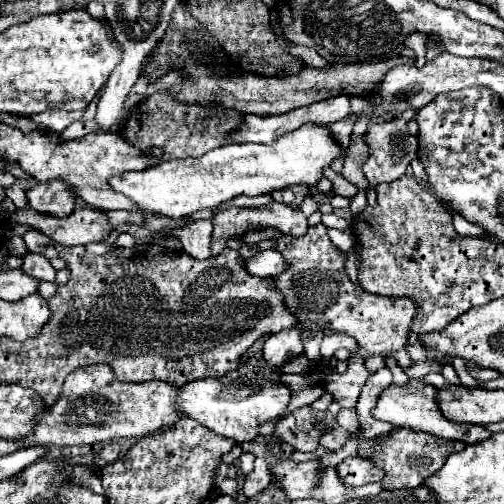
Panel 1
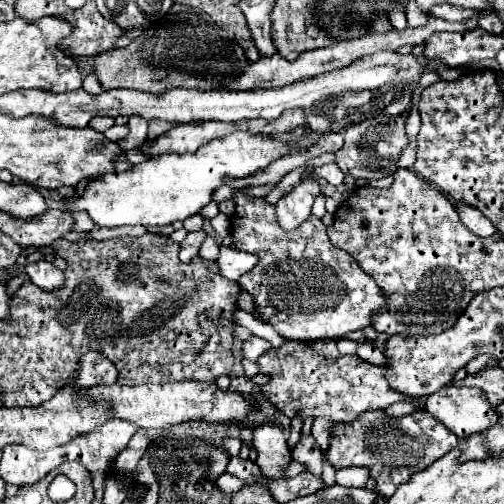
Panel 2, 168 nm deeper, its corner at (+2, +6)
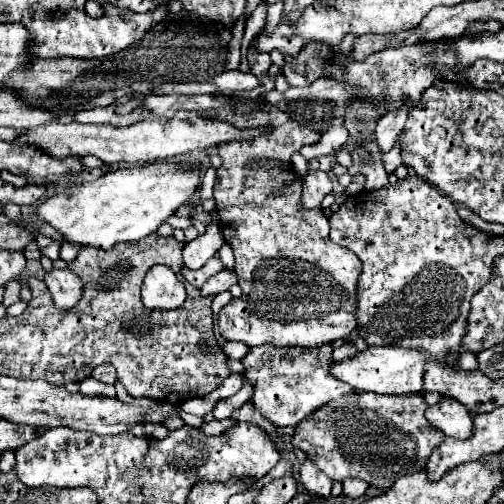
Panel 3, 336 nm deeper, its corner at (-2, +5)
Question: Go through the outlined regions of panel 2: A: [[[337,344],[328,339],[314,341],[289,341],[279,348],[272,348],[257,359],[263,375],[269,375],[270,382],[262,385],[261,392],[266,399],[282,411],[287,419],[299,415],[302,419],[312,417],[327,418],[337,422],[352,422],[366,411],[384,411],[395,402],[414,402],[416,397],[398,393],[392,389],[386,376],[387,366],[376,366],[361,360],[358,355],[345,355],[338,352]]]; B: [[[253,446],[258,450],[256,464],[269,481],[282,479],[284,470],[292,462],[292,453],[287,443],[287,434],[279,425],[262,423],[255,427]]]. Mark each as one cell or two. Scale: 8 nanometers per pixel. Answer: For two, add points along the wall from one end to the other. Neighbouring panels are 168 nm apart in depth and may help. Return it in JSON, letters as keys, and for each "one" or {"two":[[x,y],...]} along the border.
{"A":"one","B":"one"}

